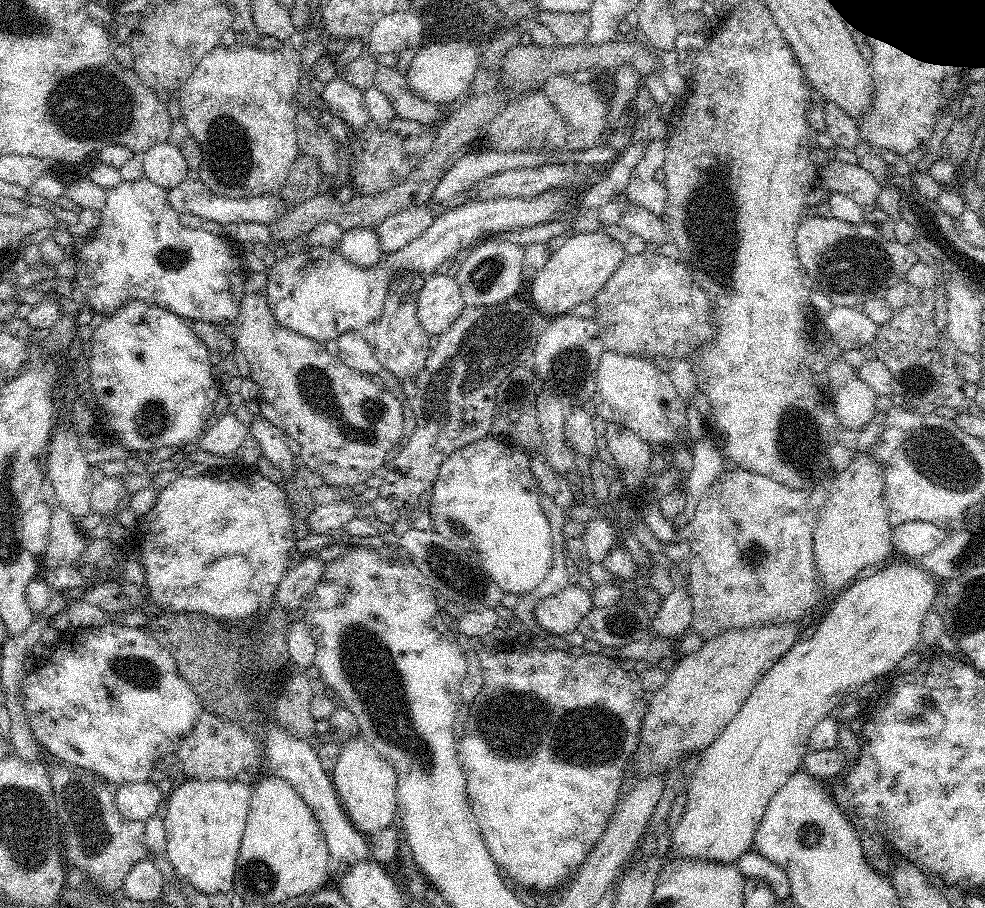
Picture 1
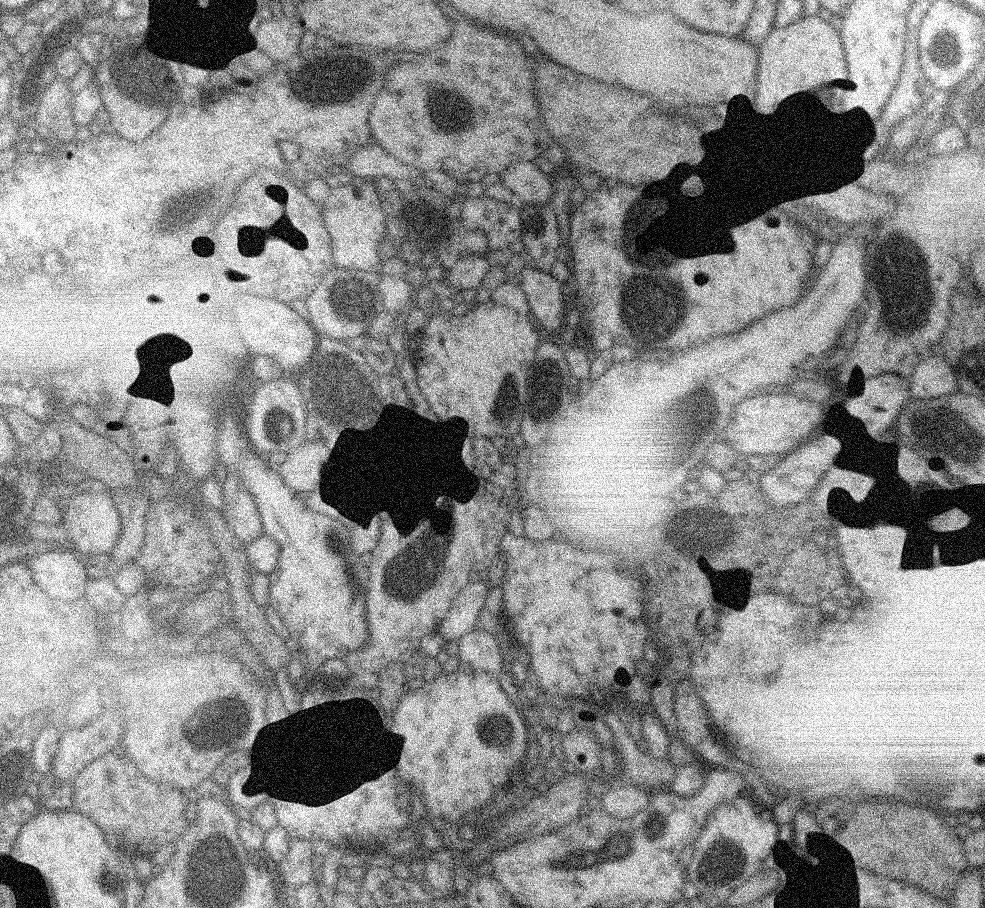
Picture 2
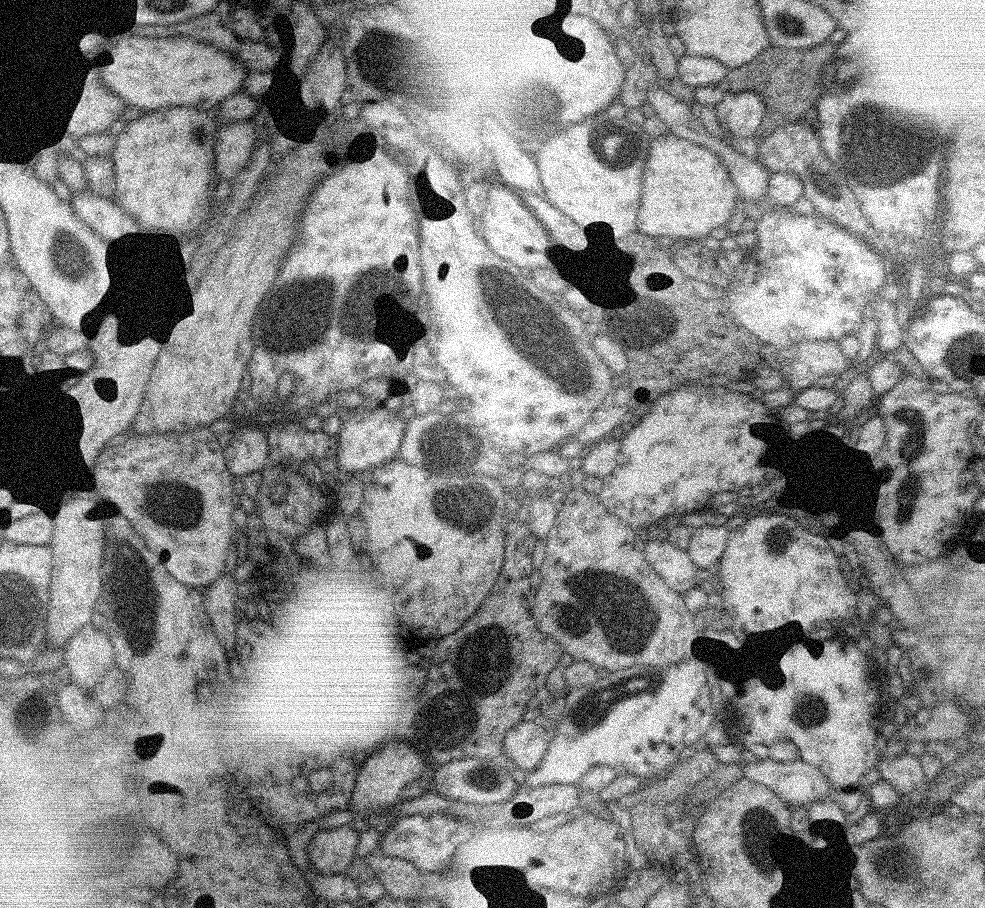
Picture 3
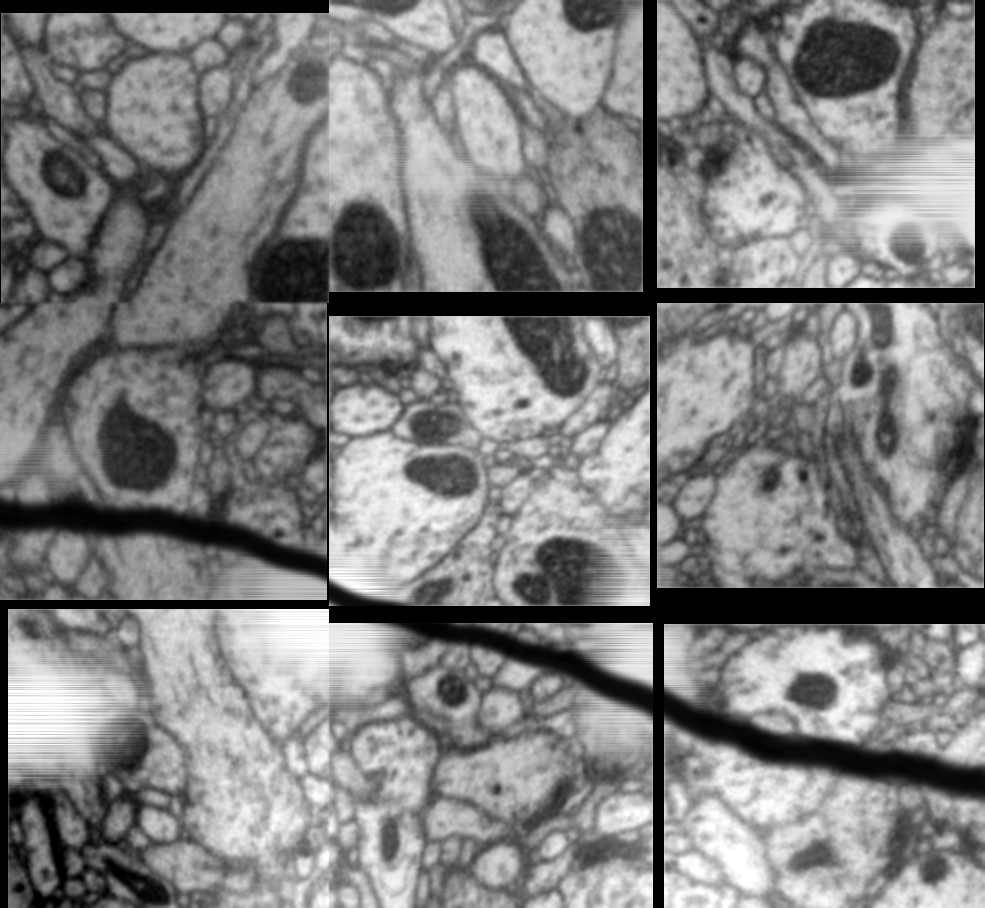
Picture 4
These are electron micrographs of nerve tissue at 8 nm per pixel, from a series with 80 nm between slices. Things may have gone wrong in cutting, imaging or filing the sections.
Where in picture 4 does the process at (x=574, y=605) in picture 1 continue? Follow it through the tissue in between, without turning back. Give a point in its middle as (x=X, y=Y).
(x=359, y=411)

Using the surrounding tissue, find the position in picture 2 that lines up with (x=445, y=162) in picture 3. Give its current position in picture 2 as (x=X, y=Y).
(x=825, y=354)

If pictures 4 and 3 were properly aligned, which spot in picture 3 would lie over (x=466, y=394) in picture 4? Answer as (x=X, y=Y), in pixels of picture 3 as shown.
(x=471, y=400)

